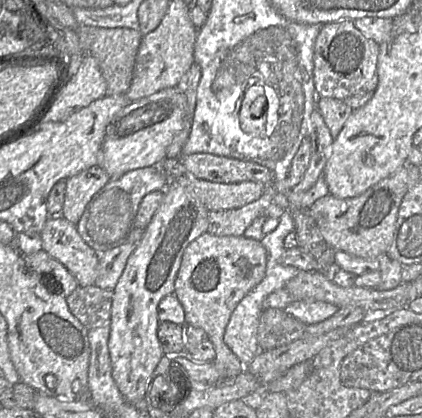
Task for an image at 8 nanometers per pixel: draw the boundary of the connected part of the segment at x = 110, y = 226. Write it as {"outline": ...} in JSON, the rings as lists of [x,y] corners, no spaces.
{"outline":[[[162,161],[152,166],[131,170],[117,179],[111,179],[90,200],[76,224],[77,231],[85,243],[98,255],[127,242],[134,229],[134,222],[139,205],[147,194],[164,191],[168,179],[162,167]]]}

